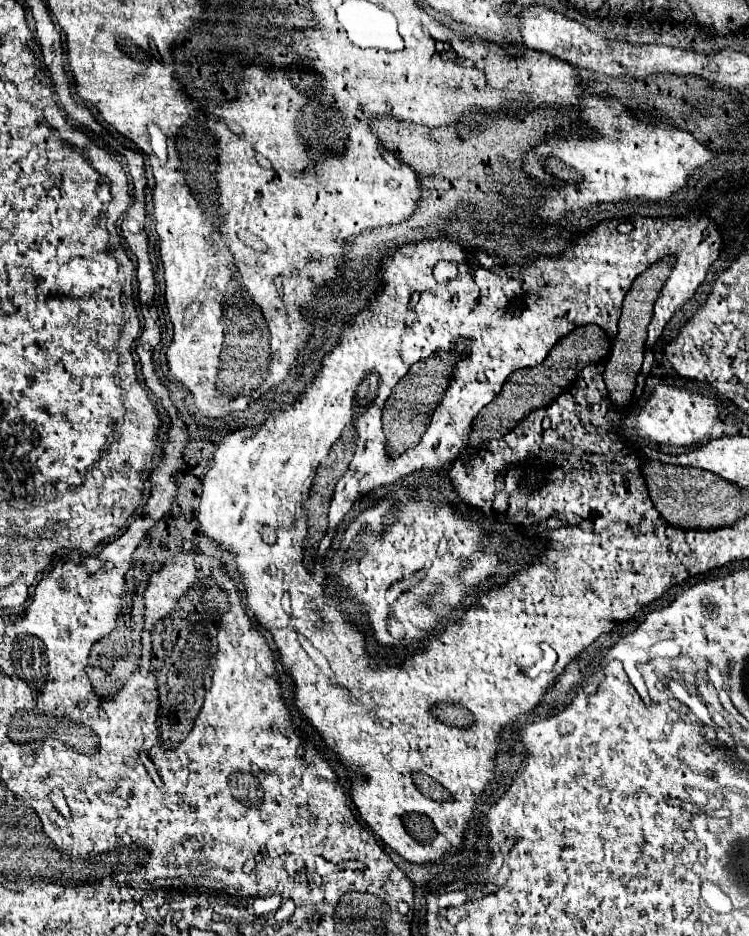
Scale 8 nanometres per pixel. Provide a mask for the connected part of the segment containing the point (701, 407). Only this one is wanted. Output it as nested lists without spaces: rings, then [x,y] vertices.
[[[659,384],[651,392],[649,400],[643,404],[637,416],[637,434],[655,444],[671,446],[701,446],[705,444],[711,426],[719,420],[719,406],[711,396],[699,396],[685,388]]]

